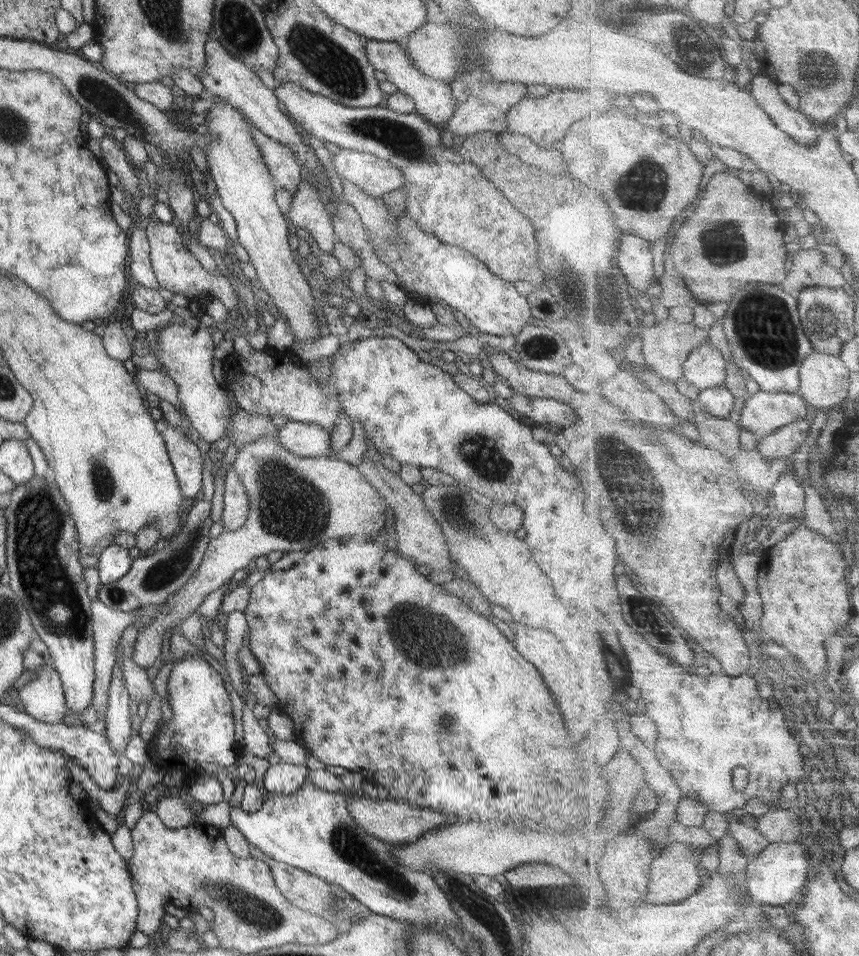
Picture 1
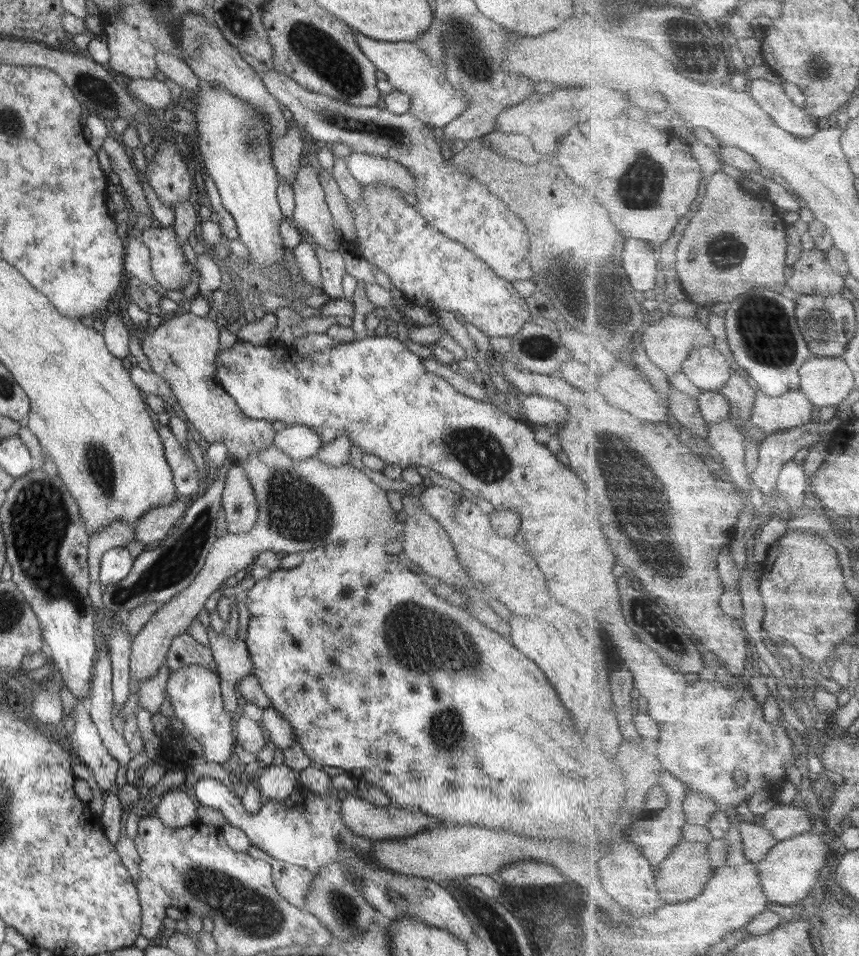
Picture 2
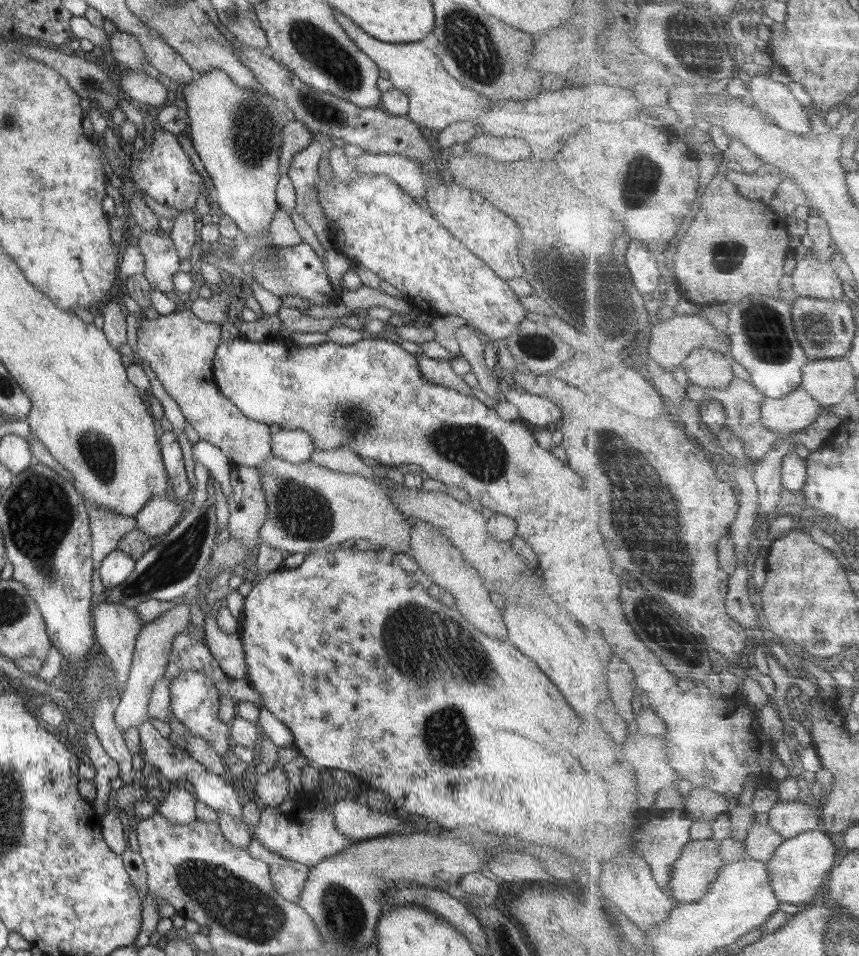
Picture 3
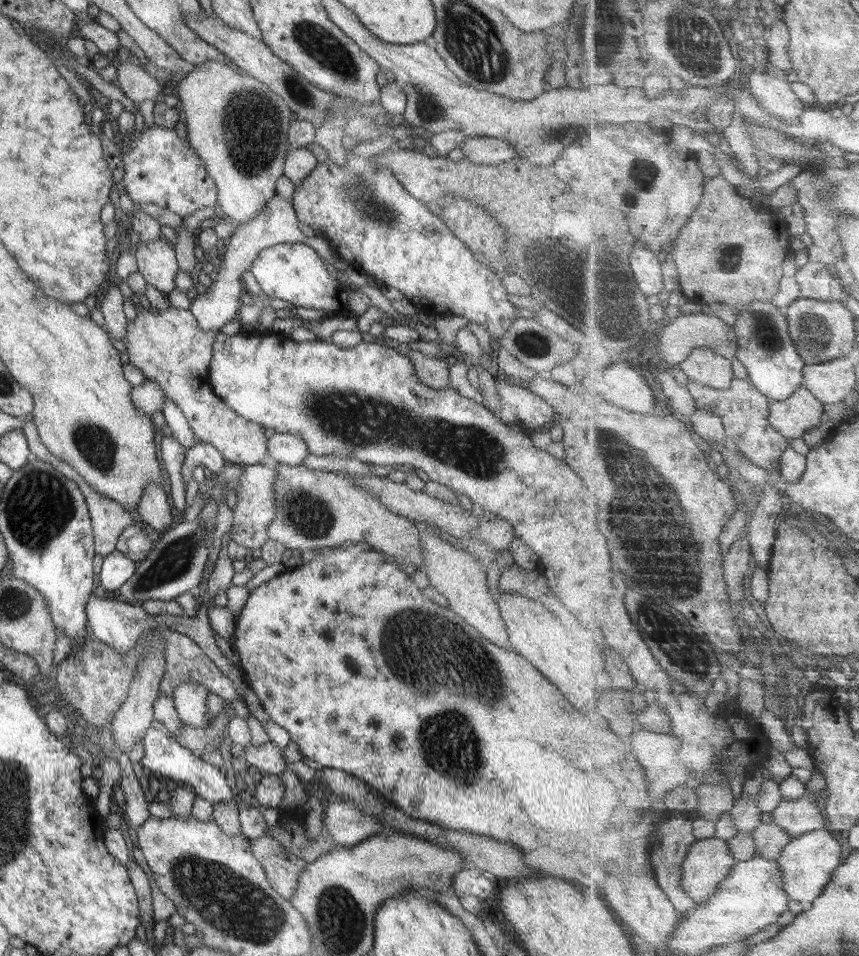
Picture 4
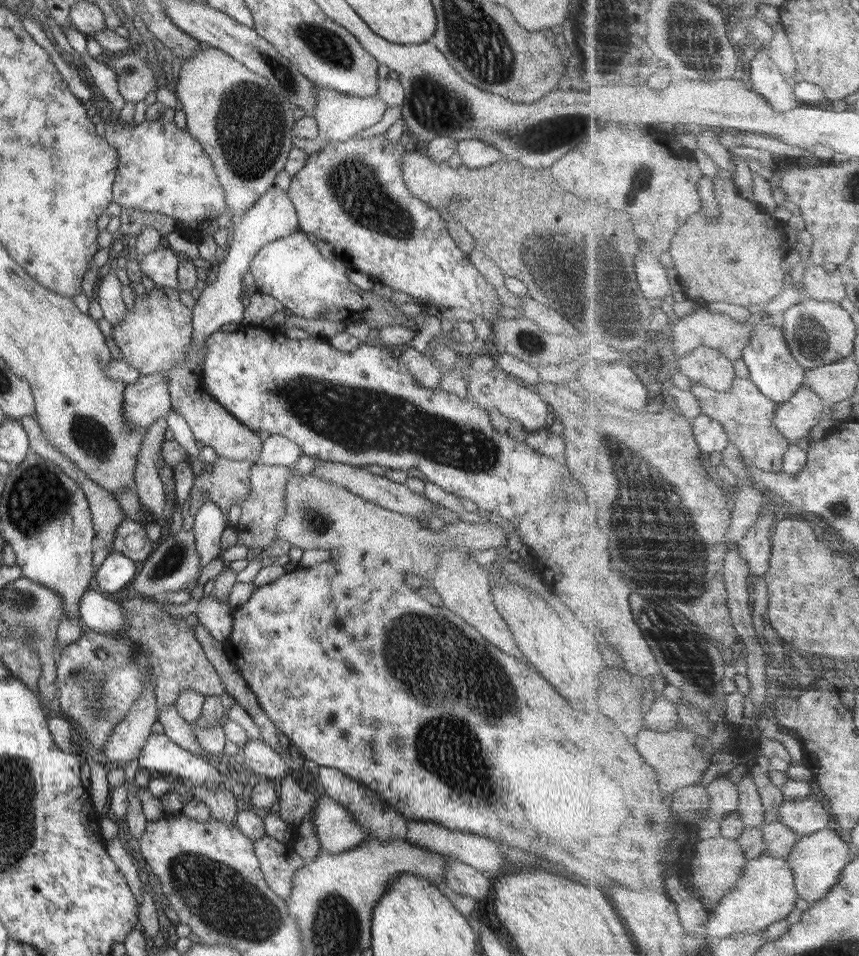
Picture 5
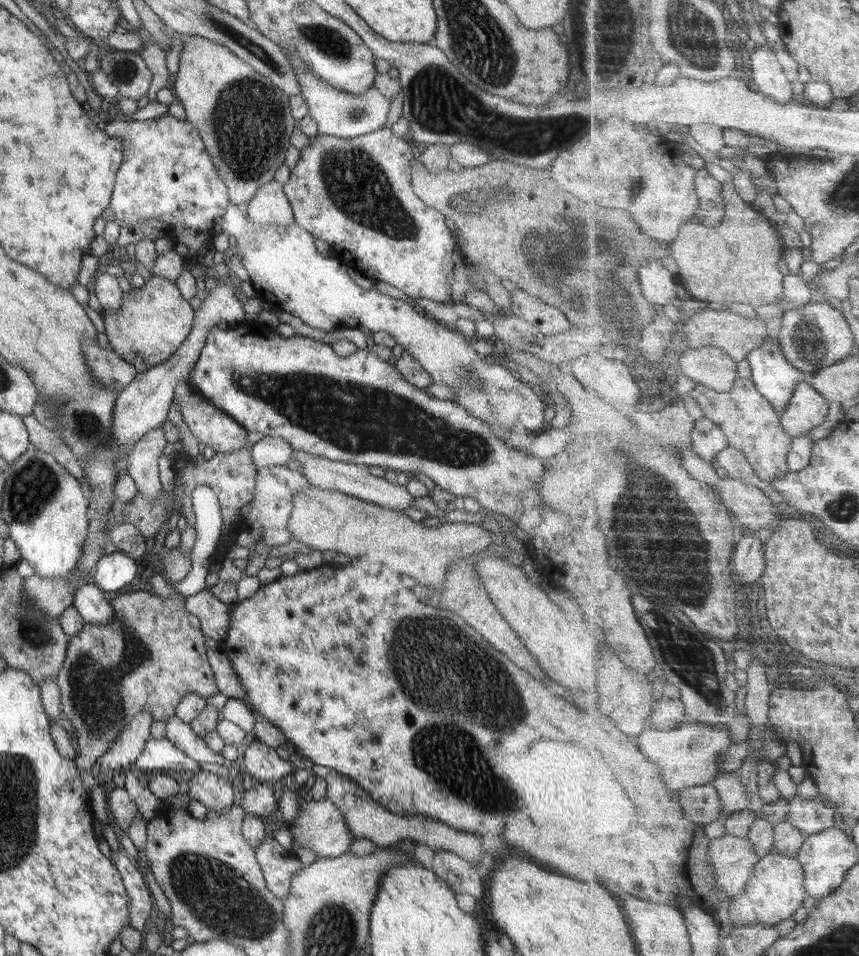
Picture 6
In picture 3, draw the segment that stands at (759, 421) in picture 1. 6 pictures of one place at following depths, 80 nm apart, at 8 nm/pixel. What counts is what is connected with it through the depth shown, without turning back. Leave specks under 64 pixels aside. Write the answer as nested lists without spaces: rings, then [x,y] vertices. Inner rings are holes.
[[[801,386],[785,398],[765,397],[761,410],[763,425],[770,431],[787,435],[811,426],[821,415],[821,404]]]

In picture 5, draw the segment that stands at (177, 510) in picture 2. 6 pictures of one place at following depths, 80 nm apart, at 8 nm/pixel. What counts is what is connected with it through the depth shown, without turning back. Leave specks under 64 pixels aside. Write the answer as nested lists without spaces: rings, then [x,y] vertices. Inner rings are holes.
[[[158,418],[144,430],[137,451],[137,464],[133,470],[134,490],[138,494],[138,502],[145,512],[152,514],[152,522],[157,522],[165,504],[165,494],[155,463],[164,441],[163,432],[167,428],[166,420]]]

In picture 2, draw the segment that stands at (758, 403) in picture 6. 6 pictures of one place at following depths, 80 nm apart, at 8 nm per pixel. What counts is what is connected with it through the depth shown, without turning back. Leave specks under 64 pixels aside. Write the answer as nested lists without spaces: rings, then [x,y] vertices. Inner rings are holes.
[[[733,370],[729,382],[718,392],[725,395],[731,403],[729,419],[737,425],[748,440],[752,439],[752,442],[760,447],[766,439],[766,434],[751,420],[757,391],[749,386],[742,372]]]

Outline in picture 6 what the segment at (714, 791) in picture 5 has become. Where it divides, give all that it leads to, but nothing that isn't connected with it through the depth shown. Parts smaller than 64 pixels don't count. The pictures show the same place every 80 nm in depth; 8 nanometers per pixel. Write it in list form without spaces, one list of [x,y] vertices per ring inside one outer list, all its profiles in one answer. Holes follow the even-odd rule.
[[[723,772],[714,782],[721,799],[721,817],[719,821],[727,821],[730,814],[744,809],[749,809],[748,792],[741,779],[733,772]]]

